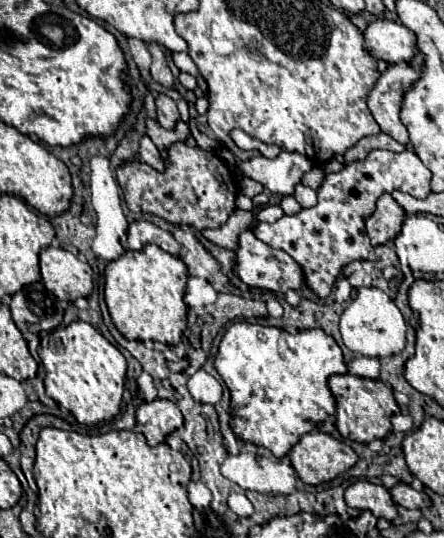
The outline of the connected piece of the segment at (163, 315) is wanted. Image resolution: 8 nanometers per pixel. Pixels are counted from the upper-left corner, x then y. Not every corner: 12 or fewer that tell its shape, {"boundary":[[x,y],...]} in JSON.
{"boundary":[[155,244],[105,268],[127,340],[179,344],[187,266]]}

